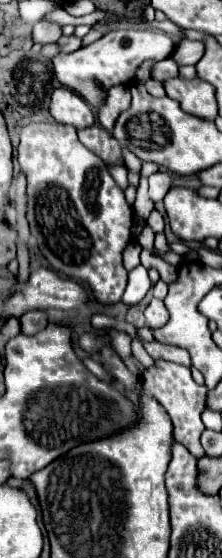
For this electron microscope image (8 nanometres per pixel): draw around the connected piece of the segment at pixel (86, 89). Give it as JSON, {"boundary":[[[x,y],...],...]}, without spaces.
{"boundary":[[[122,28],[108,32],[98,42],[84,46],[76,50],[74,54],[58,54],[54,64],[56,78],[76,94],[84,96],[88,102],[102,102],[108,96],[108,90],[116,84],[130,84],[136,76],[136,68],[144,60],[164,60],[172,54],[174,42],[164,32],[152,32],[152,30],[132,30]]]}

